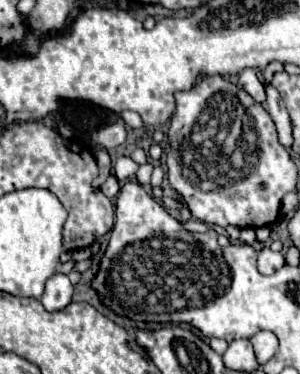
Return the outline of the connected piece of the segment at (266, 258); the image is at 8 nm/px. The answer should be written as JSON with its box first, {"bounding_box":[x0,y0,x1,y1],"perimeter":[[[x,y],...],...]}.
{"bounding_box":[258,246,284,276],"perimeter":[[[264,246],[258,252],[258,270],[260,270],[260,274],[266,274],[266,276],[274,274],[282,266],[284,266],[284,256],[280,252],[270,250],[268,246]]]}

